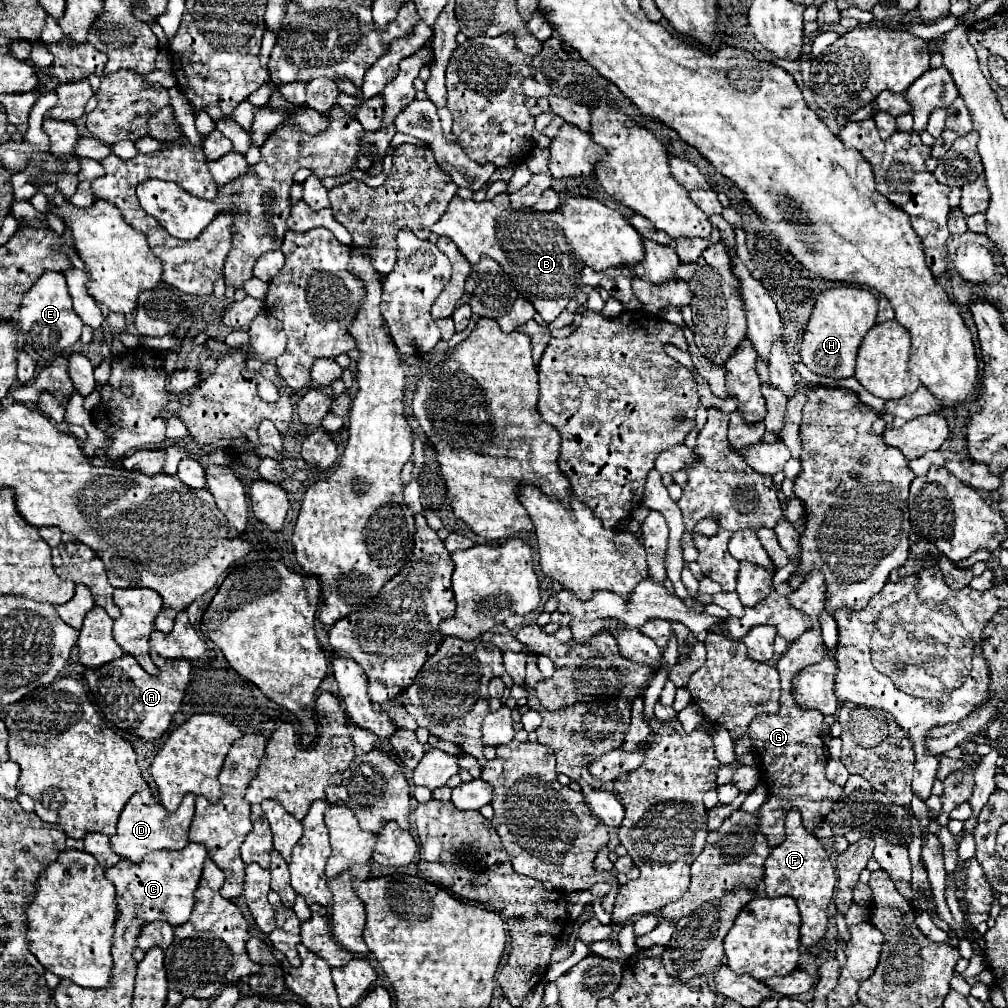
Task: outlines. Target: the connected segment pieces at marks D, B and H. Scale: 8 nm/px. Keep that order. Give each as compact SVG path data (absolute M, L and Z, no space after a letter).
M188 793L180 807L176 811L164 809L160 803L156 805L144 805L140 795L132 797L128 805L124 807L120 819L118 819L118 831L110 837L112 851L118 853L122 859L128 859L132 863L140 863L150 851L154 849L182 849L188 845L188 829L190 821L194 817L194 799L196 795Z
M498 193L494 199L486 201L474 201L474 199L462 199L454 197L448 203L448 209L438 219L438 223L432 227L436 235L450 237L458 251L476 265L480 255L488 255L494 261L498 261L504 271L512 277L512 283L520 297L528 299L536 311L544 317L546 323L554 321L568 305L568 293L576 295L580 289L580 273L584 267L592 267L596 271L608 269L608 267L634 267L636 263L644 261L644 243L638 231L618 213L602 205L598 199L592 197L572 197L562 207L558 207L552 213L534 211L534 209L512 209L508 201L508 193Z
M834 287L822 291L816 299L808 327L804 331L804 339L800 343L802 363L818 375L826 375L834 379L852 377L856 367L858 347L864 335L874 327L876 313L878 313L878 299L868 289Z

